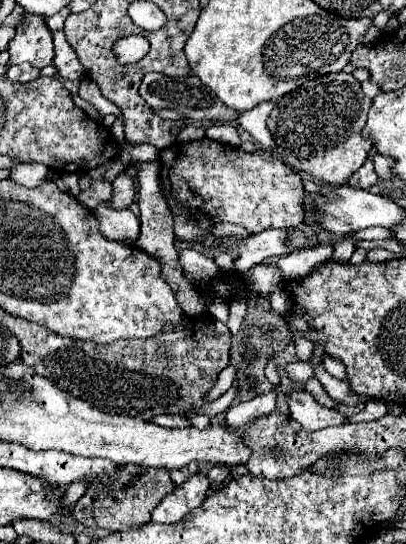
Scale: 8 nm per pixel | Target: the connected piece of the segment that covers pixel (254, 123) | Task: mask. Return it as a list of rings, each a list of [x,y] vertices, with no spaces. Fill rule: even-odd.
[[[265,101],[265,103],[259,103],[257,107],[249,109],[249,111],[243,111],[239,113],[237,117],[237,123],[255,139],[263,145],[263,149],[273,149],[273,141],[271,141],[271,133],[267,129],[267,119],[273,111],[277,103],[275,101]]]

